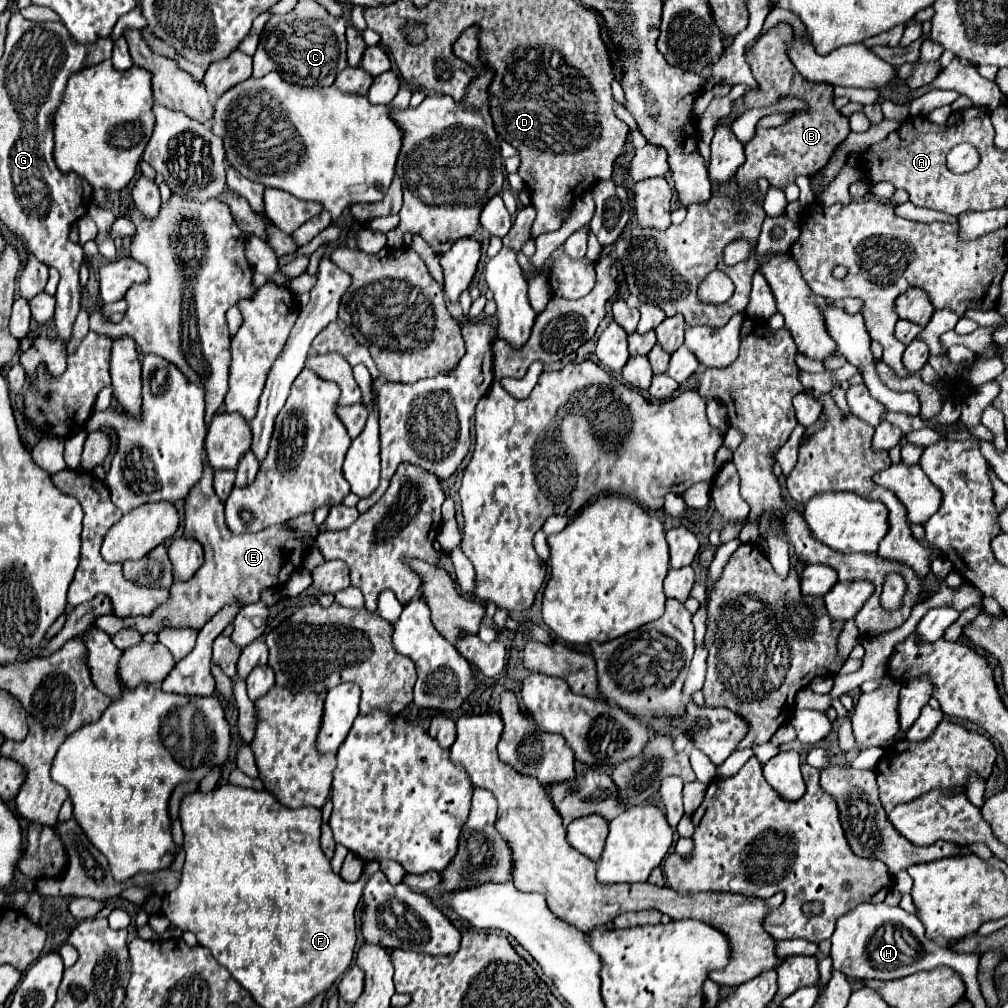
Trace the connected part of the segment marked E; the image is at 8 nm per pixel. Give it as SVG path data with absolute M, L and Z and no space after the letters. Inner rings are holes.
M205 463L205 471L201 481L191 489L185 501L185 533L193 533L195 539L205 549L205 561L199 571L187 581L173 581L169 587L169 601L159 605L155 613L147 617L131 617L119 619L114 614L100 616L93 627L103 629L108 635L115 635L119 629L133 627L141 635L161 629L181 629L191 627L199 631L213 615L217 615L225 605L249 605L259 601L263 589L281 589L289 577L301 569L303 557L309 547L305 545L305 537L317 537L319 525L313 521L313 513L299 515L289 525L275 525L259 531L259 533L235 535L227 529L223 519L223 503L215 497L211 489L213 469Z

